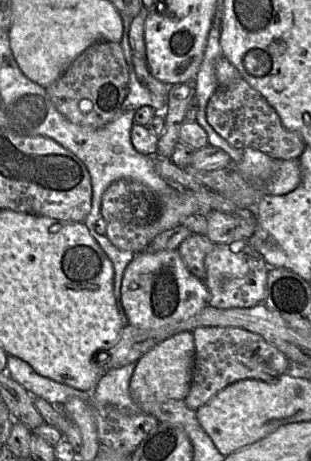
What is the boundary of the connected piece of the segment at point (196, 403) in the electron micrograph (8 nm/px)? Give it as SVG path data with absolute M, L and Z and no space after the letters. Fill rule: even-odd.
M200 326L192 331L195 357L192 382L186 405L198 410L215 394L242 379L274 381L290 370L290 361L259 334L239 327Z

